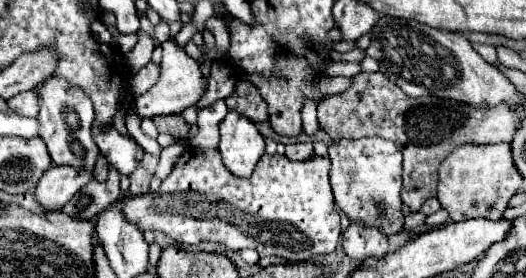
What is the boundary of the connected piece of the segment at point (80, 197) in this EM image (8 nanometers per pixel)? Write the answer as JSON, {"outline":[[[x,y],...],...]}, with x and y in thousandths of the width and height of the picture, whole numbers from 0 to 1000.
{"outline":[[[211,608],[203,651],[188,658],[177,644],[169,665],[158,665],[139,701],[139,723],[120,737],[120,759],[146,788],[181,788],[192,759],[200,759],[230,701],[234,694],[226,680],[226,622]]]}

